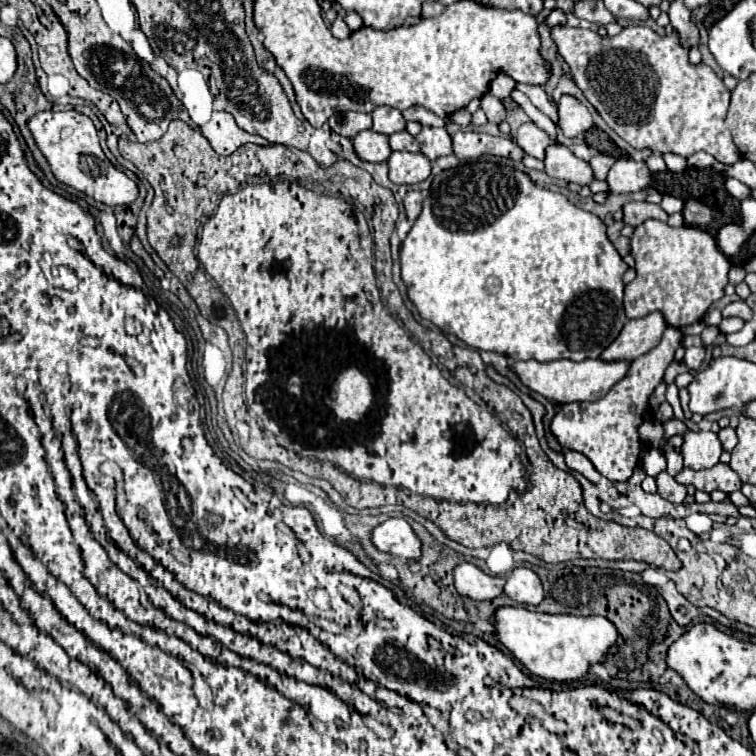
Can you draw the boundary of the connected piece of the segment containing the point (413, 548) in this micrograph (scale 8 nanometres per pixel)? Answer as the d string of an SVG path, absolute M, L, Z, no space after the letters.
M389 518L373 530L373 544L397 558L419 560L421 558L421 538L403 518Z

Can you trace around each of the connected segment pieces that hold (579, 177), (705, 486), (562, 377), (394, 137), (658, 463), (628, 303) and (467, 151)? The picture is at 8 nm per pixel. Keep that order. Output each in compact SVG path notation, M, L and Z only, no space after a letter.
M551 142L545 152L545 172L553 178L561 178L565 182L575 182L575 184L589 184L593 180L593 170L591 166L577 158L565 144L561 142Z
M717 464L713 468L699 470L699 472L683 468L675 478L679 484L683 484L683 486L693 484L697 490L707 492L707 494L711 494L713 490L723 490L723 492L731 494L741 488L741 480L735 474L735 470L731 470L729 464Z
M537 360L527 362L511 362L509 368L519 376L519 380L533 392L545 396L547 400L555 404L569 404L569 402L587 402L587 400L599 400L603 398L627 372L629 362L603 362L603 360L555 360L541 364Z
M405 130L395 132L389 136L389 144L391 150L407 150L407 152L419 152L419 144L415 142L415 138L411 134L407 134Z
M649 448L645 454L643 454L643 462L641 462L641 468L645 470L647 476L653 476L657 478L661 470L665 470L665 456L657 450L657 448Z
M649 218L647 222L639 224L633 230L631 236L631 256L635 258L635 270L637 276L633 282L625 286L625 314L627 318L643 318L651 312L661 312L667 326L673 328L683 328L689 324L699 322L705 312L711 308L713 302L725 296L725 286L727 286L727 274L729 274L729 260L727 256L717 248L713 236L697 226L669 226L667 222L659 222Z
M459 130L451 134L453 154L457 158L479 158L479 156L505 156L511 160L521 160L523 150L509 138L495 138L491 134Z

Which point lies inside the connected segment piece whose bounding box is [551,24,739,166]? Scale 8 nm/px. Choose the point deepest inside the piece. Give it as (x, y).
(643, 85)

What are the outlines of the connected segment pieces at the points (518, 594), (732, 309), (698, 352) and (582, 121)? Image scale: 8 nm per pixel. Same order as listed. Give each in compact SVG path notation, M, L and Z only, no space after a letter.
M515 568L507 576L507 584L503 590L509 598L513 598L519 604L539 606L545 600L545 590L541 584L541 578L529 570L529 568Z
M731 302L731 304L727 304L721 312L723 312L723 318L737 316L737 318L741 318L741 320L745 320L745 322L751 320L751 308L749 308L745 302Z
M687 348L683 362L685 362L685 366L687 366L691 372L695 372L695 370L699 370L699 368L705 364L705 356L707 356L705 348Z
M563 96L557 104L557 110L559 110L557 128L567 138L577 138L593 126L589 110L573 96Z

